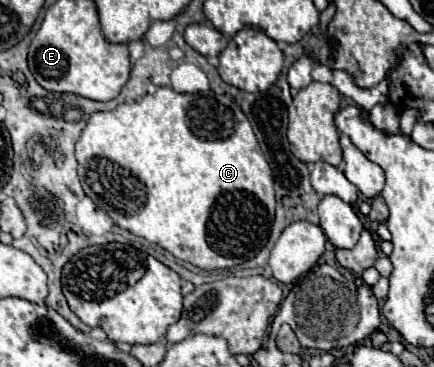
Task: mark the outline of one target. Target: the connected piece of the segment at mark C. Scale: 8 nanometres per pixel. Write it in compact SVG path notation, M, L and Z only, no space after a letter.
M165 86L165 88L157 88L153 94L145 94L137 102L119 104L115 110L109 110L109 112L95 112L89 118L81 138L75 144L75 156L79 162L79 178L81 178L85 194L101 210L105 210L115 224L123 230L129 230L135 236L141 236L153 244L159 244L161 248L165 248L179 260L191 262L193 266L199 266L203 270L231 268L231 266L243 264L245 260L257 256L259 250L267 244L277 202L273 174L269 170L269 164L265 162L265 156L261 154L261 148L257 146L257 138L255 138L253 128L251 128L249 120L245 118L245 114L239 108L233 110L229 106L219 104L211 92L209 94L179 94L173 88Z

